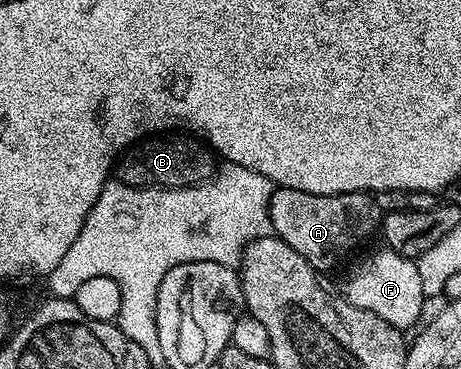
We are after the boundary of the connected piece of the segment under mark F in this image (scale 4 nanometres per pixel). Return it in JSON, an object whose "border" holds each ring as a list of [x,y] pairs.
{"border":[[[391,250],[383,251],[372,252],[365,260],[357,262],[356,269],[344,284],[342,295],[354,306],[378,314],[378,318],[390,322],[390,326],[408,330],[416,319],[421,319],[424,311],[426,297],[422,290],[422,278],[418,278],[418,266],[413,257]]]}

